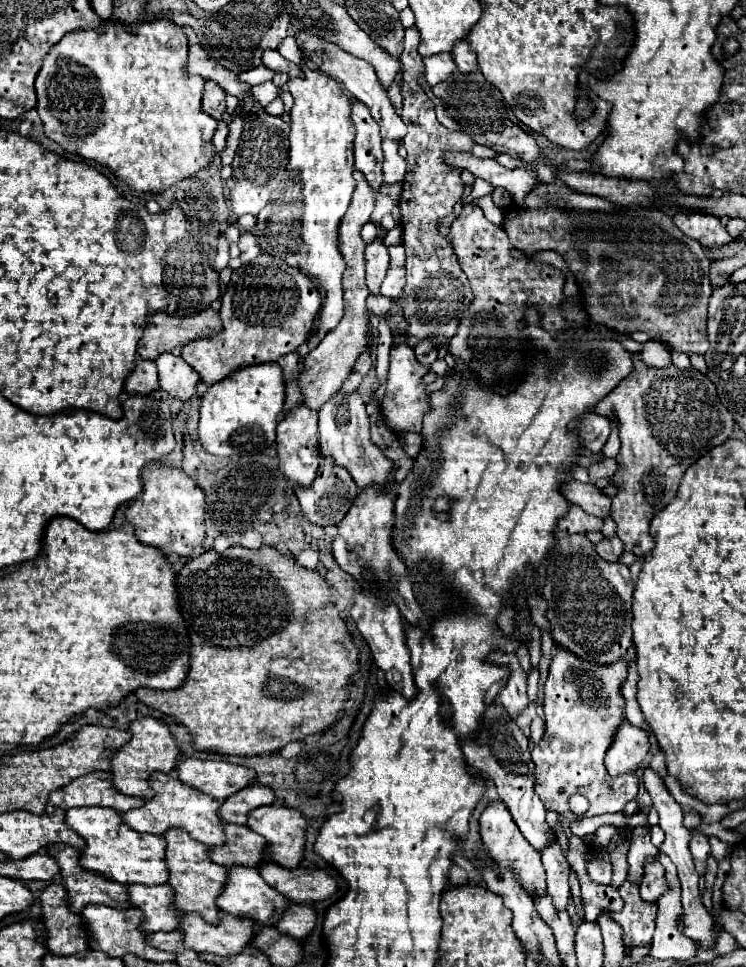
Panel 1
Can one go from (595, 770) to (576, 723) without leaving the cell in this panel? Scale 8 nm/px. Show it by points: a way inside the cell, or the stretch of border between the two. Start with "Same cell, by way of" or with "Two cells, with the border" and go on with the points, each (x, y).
Same cell, by way of (599, 748)

